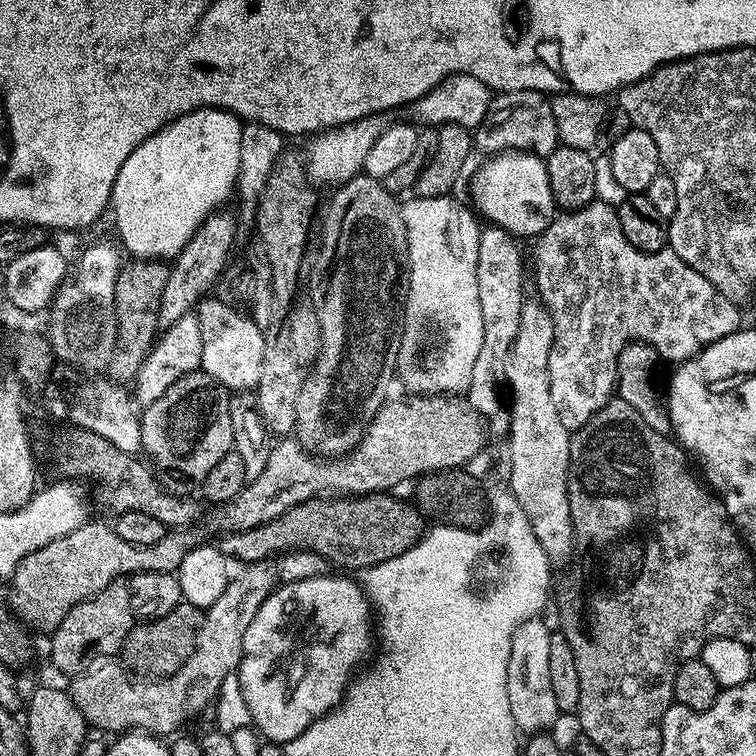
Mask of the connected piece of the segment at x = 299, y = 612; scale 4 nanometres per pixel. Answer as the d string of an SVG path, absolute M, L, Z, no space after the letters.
M328 575L281 583L281 588L271 591L258 607L253 622L247 627L238 675L242 696L252 715L251 723L265 741L281 746L289 744L302 730L339 706L357 671L356 663L367 661L373 651L374 609L368 595L357 581L355 584L348 577L351 575Z

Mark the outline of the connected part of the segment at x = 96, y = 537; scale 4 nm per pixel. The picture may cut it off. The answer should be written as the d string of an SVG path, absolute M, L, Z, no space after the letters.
M89 522L78 530L66 534L66 538L54 538L38 550L26 554L14 570L10 581L12 602L10 608L25 625L51 630L70 614L78 602L106 590L106 586L136 572L175 573L187 552L198 544L188 530L165 531L158 542L150 546L138 546L138 542L126 542L116 533L115 527Z

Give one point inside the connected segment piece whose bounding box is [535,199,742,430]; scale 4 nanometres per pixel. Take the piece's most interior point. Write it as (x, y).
(602, 293)

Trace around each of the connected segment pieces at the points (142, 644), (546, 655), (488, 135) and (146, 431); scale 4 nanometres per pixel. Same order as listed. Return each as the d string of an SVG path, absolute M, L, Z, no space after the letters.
M185 602L174 606L170 614L157 620L133 623L122 649L122 660L133 673L148 678L170 676L190 658L195 646L196 632L204 620L205 613Z
M540 618L527 620L522 622L522 626L518 626L518 630L513 634L510 642L510 658L506 666L506 695L510 698L510 714L514 718L517 729L524 734L551 729L551 724L558 719L554 690L550 683L550 638L553 629L547 628L542 621L543 619Z
M534 90L499 93L488 108L488 118L474 130L474 148L477 153L495 154L527 150L546 158L557 146L558 130L554 126L551 99L545 93Z
M197 370L178 378L158 402L143 409L140 446L147 463L156 473L156 481L167 492L175 496L195 493L206 474L210 474L210 469L227 452L233 451L229 399L229 389L223 388L204 371Z

